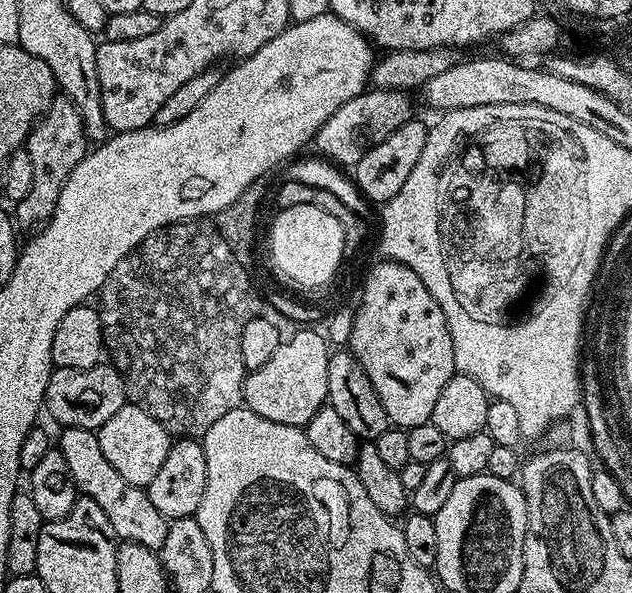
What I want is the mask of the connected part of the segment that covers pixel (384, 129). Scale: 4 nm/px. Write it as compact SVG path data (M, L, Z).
M367 89L359 93L356 97L344 101L344 105L340 105L340 109L336 109L336 113L332 113L332 117L328 117L328 121L324 121L324 125L320 125L320 129L314 134L312 143L313 146L318 146L317 154L325 157L331 163L341 165L346 169L357 167L358 162L362 160L370 150L376 145L380 145L380 141L392 137L392 133L396 133L396 129L400 129L400 125L409 123L415 118L414 103L410 99L413 98L405 91Z

